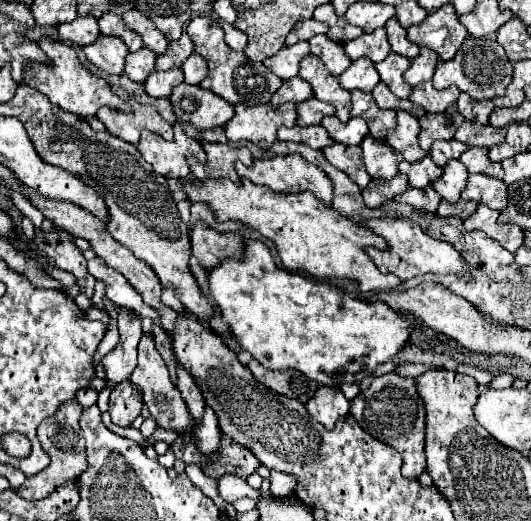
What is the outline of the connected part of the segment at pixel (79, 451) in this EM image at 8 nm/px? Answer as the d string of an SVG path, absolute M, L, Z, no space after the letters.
M64 403L64 407L60 407L60 411L56 411L56 415L48 417L38 427L38 439L40 439L42 449L50 457L50 465L46 469L42 469L38 475L28 477L16 489L16 493L20 497L24 497L28 501L38 501L38 499L44 499L46 495L50 495L56 487L64 485L66 481L80 477L80 473L88 465L86 453L84 453L84 435L82 435L82 429L80 429L80 415L82 415L82 407L78 403Z

